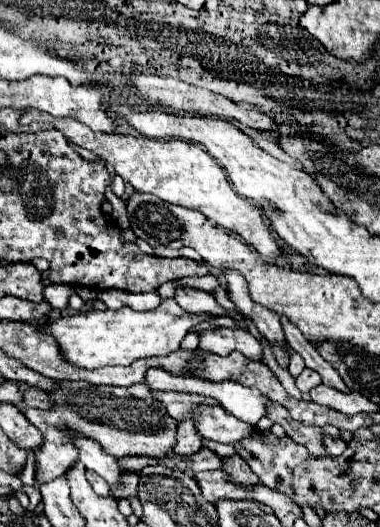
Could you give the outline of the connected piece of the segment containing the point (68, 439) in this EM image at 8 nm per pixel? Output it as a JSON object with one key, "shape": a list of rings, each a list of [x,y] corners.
{"shape":[[[56,381],[58,389],[48,391],[50,399],[58,399],[58,411],[40,411],[40,409],[26,409],[24,415],[42,415],[42,435],[44,443],[40,451],[36,451],[36,481],[52,481],[54,477],[60,477],[72,469],[72,465],[78,461],[78,447],[74,443],[74,437],[88,437],[92,441],[98,441],[102,449],[112,455],[114,459],[122,457],[154,457],[154,459],[166,459],[176,455],[176,429],[178,421],[170,417],[160,401],[152,397],[152,391],[140,383],[130,387],[112,387],[112,385],[90,385],[86,381]]]}

